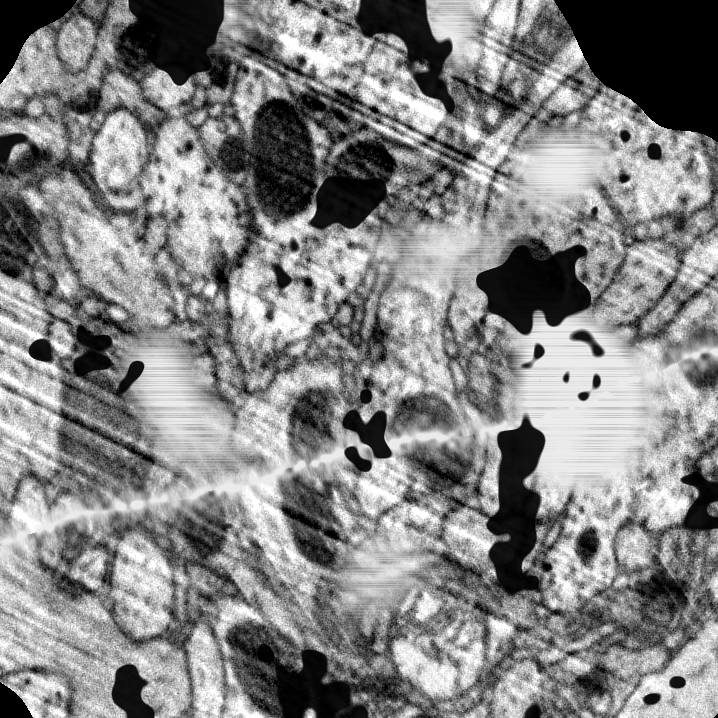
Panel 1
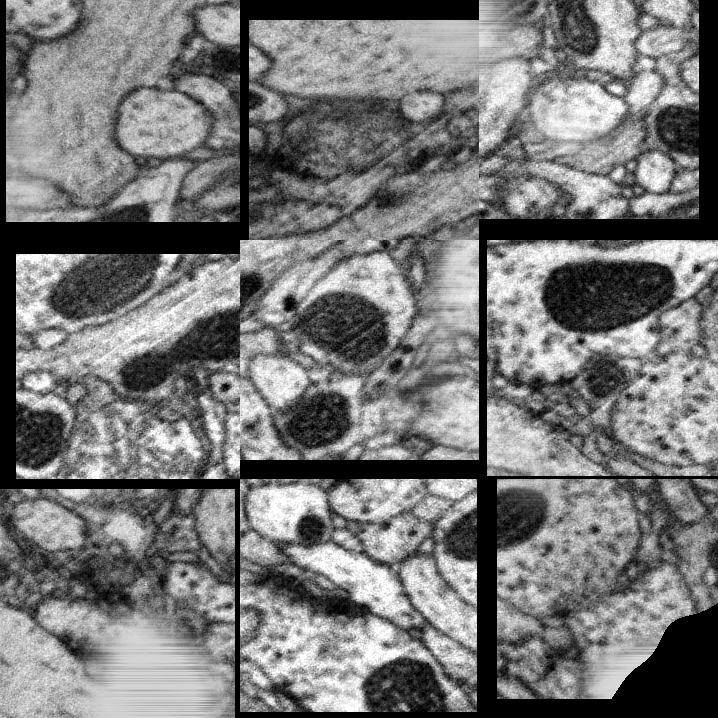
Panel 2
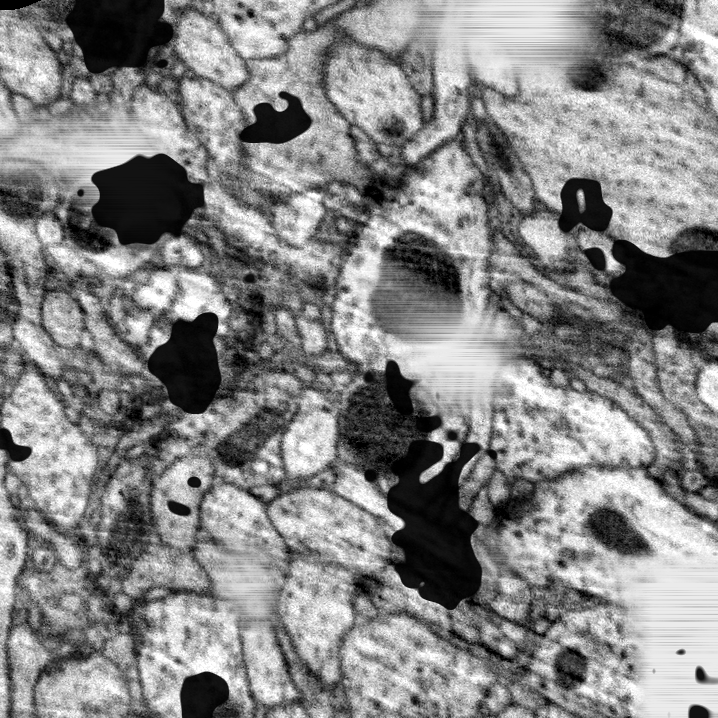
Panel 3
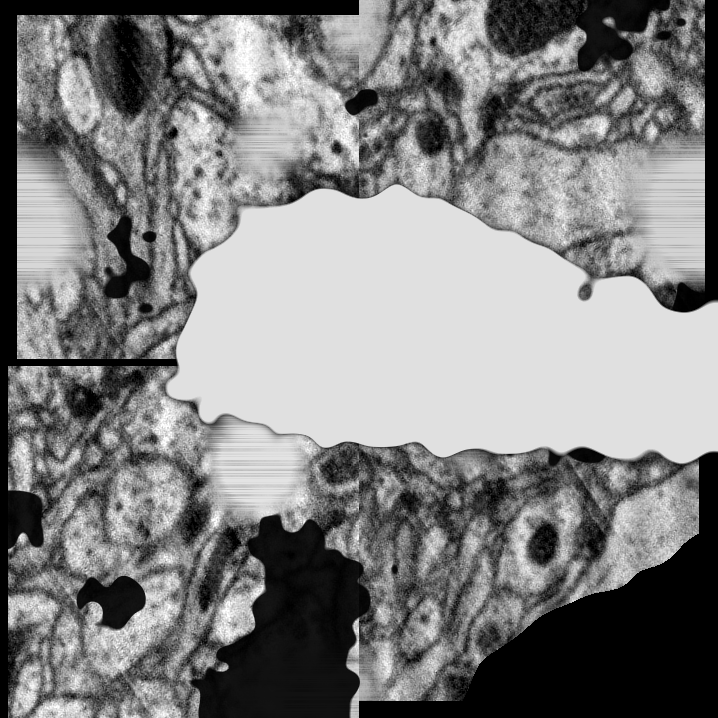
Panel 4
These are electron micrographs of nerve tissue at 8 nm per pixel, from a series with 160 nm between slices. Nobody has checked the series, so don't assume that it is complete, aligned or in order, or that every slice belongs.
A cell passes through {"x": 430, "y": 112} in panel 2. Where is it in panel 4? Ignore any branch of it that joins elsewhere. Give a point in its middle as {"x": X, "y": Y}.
{"x": 67, "y": 294}

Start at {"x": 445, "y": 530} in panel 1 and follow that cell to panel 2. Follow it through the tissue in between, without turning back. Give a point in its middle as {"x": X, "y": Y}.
{"x": 219, "y": 524}

